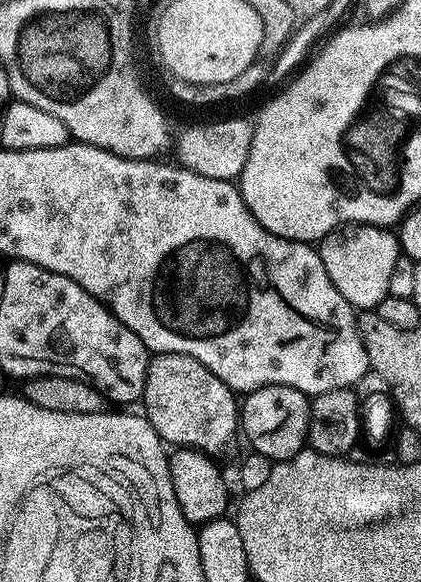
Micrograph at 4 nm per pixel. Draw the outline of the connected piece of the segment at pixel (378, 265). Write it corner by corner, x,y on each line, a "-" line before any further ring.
345,225
328,233
318,242
317,248
333,287
337,287
337,291
341,291
343,298
356,310
374,310
381,299
389,296
393,263
397,263
401,256
399,238
390,228
381,225

